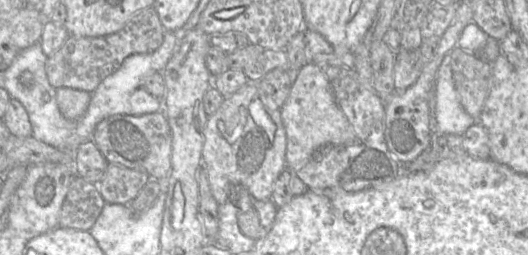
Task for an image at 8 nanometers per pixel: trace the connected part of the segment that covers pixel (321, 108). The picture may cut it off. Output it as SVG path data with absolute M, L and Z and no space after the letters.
M310 61L298 72L288 99L281 108L286 131L286 168L295 173L314 153L326 145L349 145L355 141L353 126L337 104L333 88L323 69Z

